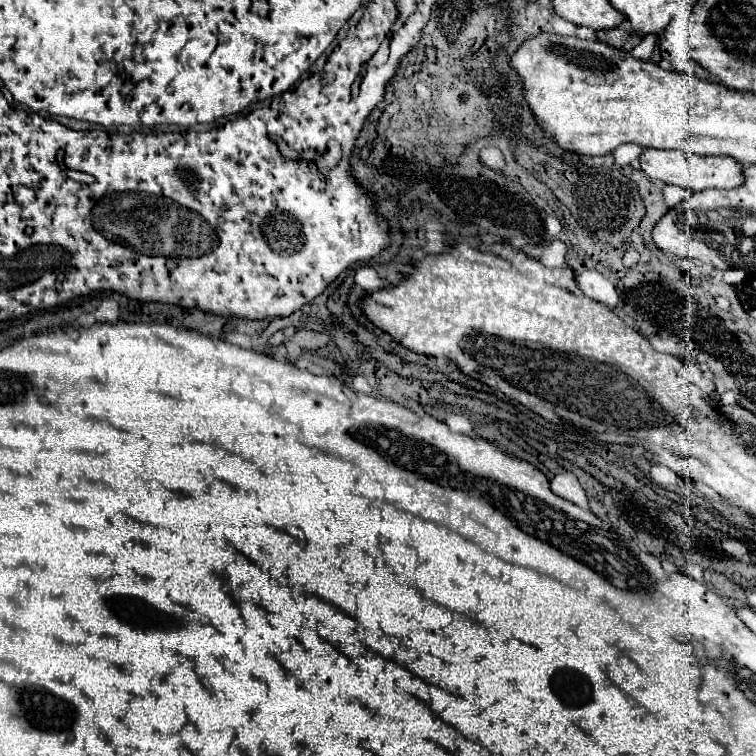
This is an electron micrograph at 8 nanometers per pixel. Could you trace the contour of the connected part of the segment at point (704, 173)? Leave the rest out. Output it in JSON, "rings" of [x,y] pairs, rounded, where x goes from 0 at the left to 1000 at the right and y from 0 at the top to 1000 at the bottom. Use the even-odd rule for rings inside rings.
{"rings":[[[852,197],[847,208],[849,226],[860,237],[873,237],[884,245],[899,245],[913,253],[929,253],[929,250],[971,250],[981,245],[981,218],[976,218],[974,210],[966,210],[963,205],[913,205],[907,200],[892,200],[892,197]]]}

